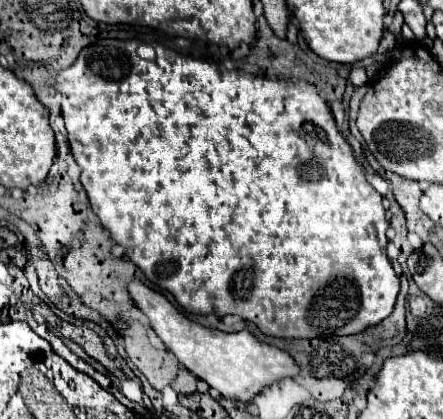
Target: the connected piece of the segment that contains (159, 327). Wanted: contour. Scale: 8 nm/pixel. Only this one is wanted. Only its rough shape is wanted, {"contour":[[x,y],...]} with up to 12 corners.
{"contour":[[141,280],[135,306],[167,350],[221,396],[249,402],[295,360],[249,330],[181,314]]}

